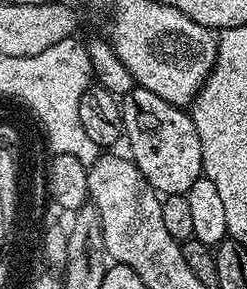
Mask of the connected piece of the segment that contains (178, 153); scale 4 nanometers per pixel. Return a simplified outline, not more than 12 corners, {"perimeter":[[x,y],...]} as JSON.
{"perimeter":[[133,86],[120,99],[130,158],[161,196],[202,178],[191,114]]}

